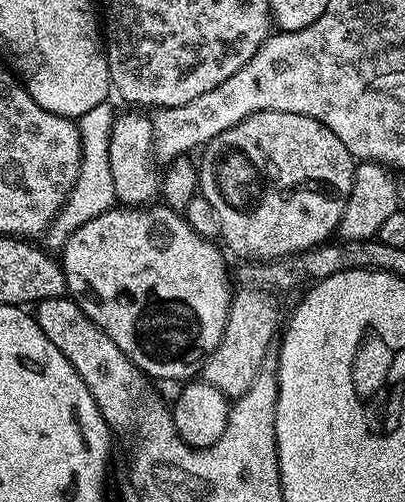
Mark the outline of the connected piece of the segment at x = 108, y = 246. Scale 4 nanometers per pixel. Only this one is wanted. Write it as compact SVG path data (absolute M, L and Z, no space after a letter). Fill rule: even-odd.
M155 203L150 207L112 207L109 211L97 215L97 219L89 219L89 223L85 223L85 227L77 227L77 231L73 231L70 239L63 244L61 264L67 280L67 290L81 307L81 311L85 311L88 319L97 323L97 327L101 327L101 331L105 331L109 335L109 339L113 339L113 343L117 343L117 347L121 347L123 354L144 375L151 379L160 377L163 381L183 383L194 378L200 372L200 362L210 357L211 352L217 347L217 343L221 343L221 335L227 326L233 288L231 289L231 277L227 274L227 261L223 258L224 250L215 244L214 240L197 235L197 231L193 231L193 227L189 227L186 216L182 212L169 209L162 203Z

